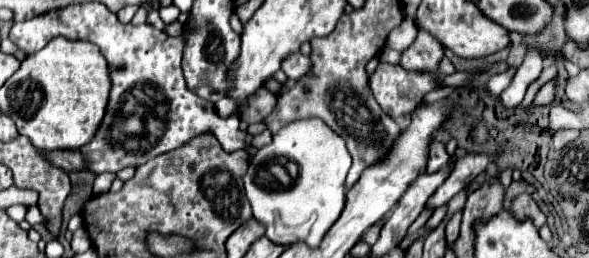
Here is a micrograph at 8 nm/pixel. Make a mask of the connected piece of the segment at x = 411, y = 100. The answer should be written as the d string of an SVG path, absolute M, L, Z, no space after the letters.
M380 63L370 75L370 89L374 99L392 119L412 113L422 97L434 87L434 75L406 71L404 67L390 63Z

